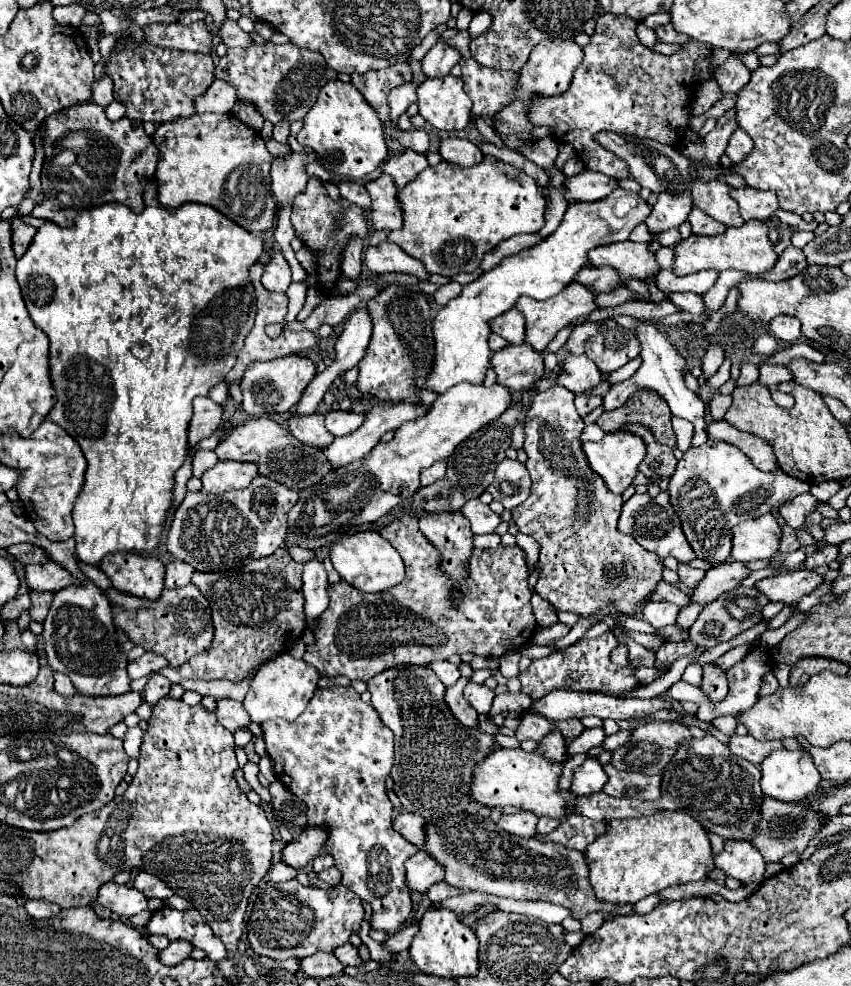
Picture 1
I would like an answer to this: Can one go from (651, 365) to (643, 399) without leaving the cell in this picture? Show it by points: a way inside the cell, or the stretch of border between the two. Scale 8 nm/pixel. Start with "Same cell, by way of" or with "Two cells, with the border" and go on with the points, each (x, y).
Two cells, with the border (605, 411), (619, 408), (628, 401), (632, 394), (635, 394), (635, 391), (648, 389), (662, 396), (668, 403), (673, 417)

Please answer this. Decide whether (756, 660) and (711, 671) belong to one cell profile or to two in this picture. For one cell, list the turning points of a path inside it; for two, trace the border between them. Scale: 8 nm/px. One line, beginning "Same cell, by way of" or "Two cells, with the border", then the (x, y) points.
Two cells, with the border (704, 694), (707, 697), (709, 697), (711, 701), (720, 701), (726, 698), (727, 693), (729, 692), (726, 673)

